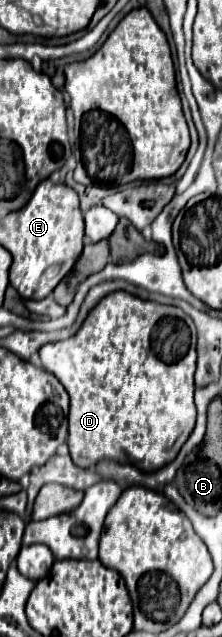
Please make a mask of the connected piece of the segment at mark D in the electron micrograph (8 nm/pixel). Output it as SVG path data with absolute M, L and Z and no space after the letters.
M117 291L97 303L77 335L41 347L39 357L43 367L53 373L69 393L67 445L73 463L79 467L95 467L97 461L111 459L117 463L133 463L145 473L153 473L177 457L177 451L181 451L195 427L195 325L189 315L177 307L157 305Z

